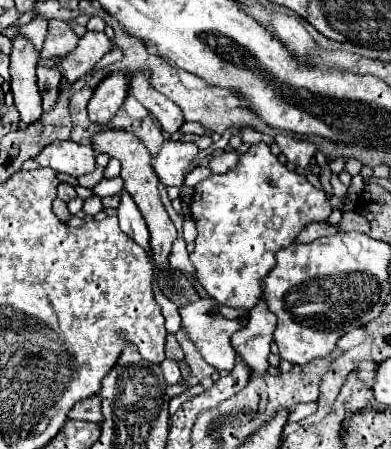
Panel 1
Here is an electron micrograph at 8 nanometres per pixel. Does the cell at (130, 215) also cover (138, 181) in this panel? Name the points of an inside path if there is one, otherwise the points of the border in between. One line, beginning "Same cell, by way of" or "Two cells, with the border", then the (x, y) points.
Two cells, with the border (124, 189), (132, 196), (148, 225), (148, 230), (150, 231), (150, 254)

